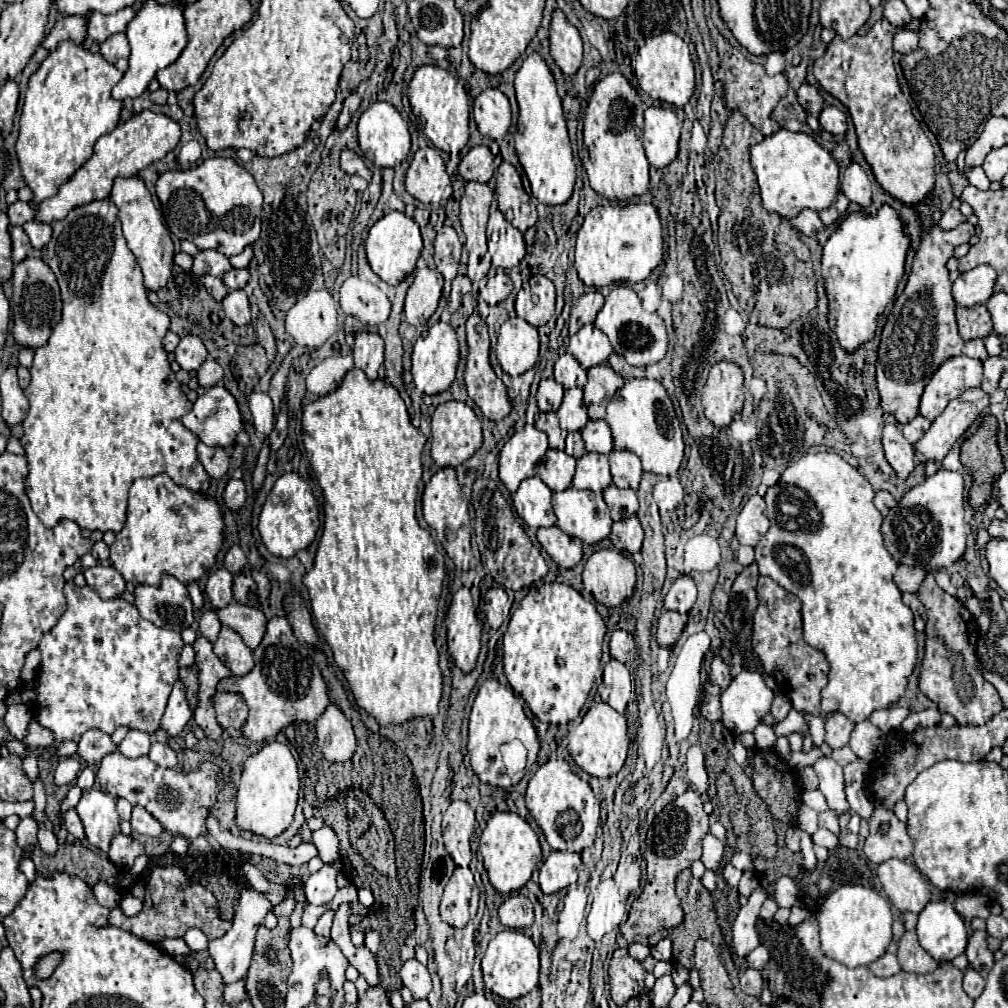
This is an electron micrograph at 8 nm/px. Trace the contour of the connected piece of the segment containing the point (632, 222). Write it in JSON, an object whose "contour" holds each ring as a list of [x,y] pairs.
{"contour":[[[608,204],[592,208],[578,230],[574,268],[588,286],[646,280],[662,260],[662,222],[654,204]]]}

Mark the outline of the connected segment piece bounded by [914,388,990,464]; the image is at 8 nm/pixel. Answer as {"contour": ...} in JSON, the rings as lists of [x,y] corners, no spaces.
{"contour":[[[970,388],[932,422],[922,440],[914,444],[914,450],[922,454],[924,464],[940,462],[950,452],[952,444],[974,424],[974,420],[990,406],[990,396],[982,388]]]}

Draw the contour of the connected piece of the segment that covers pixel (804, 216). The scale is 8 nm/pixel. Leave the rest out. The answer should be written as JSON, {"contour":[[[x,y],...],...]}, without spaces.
{"contour":[[[808,208],[802,210],[796,218],[792,218],[790,224],[796,230],[800,230],[802,234],[806,234],[806,236],[812,236],[812,234],[816,234],[816,232],[820,232],[824,228],[822,220],[818,218],[818,212],[816,210],[808,210]]]}

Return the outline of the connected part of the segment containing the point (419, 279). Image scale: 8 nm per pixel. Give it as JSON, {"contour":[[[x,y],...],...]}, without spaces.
{"contour":[[[418,268],[414,272],[414,282],[408,288],[404,302],[404,320],[408,324],[420,326],[434,314],[438,308],[438,300],[442,294],[442,286],[438,284],[436,272],[430,268]]]}

